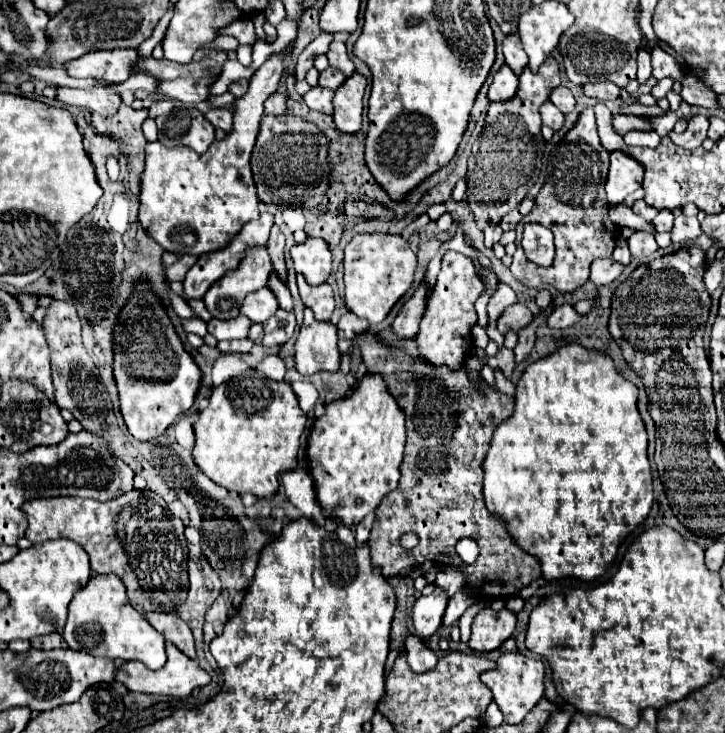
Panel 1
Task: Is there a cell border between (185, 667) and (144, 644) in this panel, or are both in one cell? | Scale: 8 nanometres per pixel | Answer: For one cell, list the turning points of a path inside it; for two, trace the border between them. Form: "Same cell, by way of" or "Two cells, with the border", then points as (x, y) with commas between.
Two cells, with the border (125, 662), (136, 660), (141, 661), (150, 669), (161, 669), (167, 661), (165, 642)

